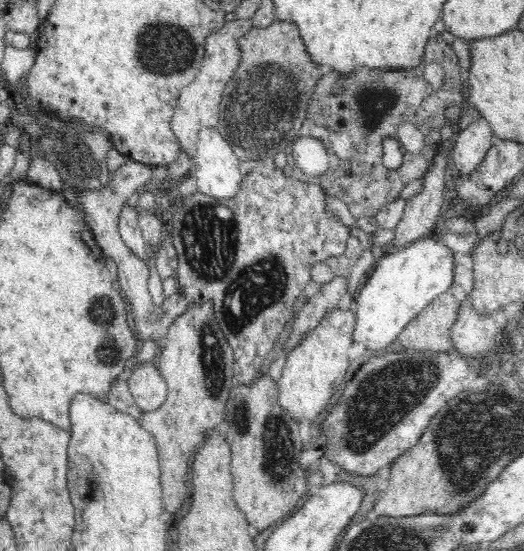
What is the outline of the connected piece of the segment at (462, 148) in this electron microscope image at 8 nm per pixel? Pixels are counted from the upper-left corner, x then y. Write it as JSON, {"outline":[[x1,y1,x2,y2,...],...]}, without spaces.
{"outline":[[481,116,477,117,466,130,460,131,458,138,454,140,454,145,450,148,452,162,458,174,473,173,486,158,494,141,489,124]]}

